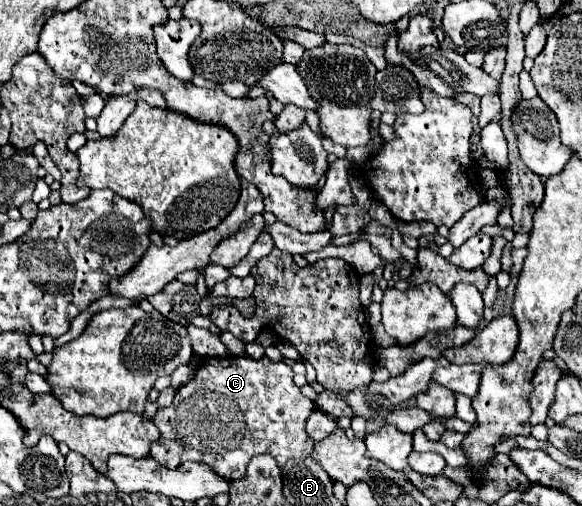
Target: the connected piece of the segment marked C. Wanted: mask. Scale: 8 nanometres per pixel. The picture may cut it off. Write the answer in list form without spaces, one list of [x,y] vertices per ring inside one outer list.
[[[248,354],[204,360],[198,366],[194,378],[176,392],[174,402],[168,408],[160,408],[152,418],[152,422],[160,430],[160,444],[152,446],[152,456],[160,464],[170,468],[176,468],[178,464],[184,464],[188,460],[204,462],[228,480],[240,480],[240,476],[244,476],[246,472],[248,460],[256,456],[256,452],[268,452],[276,458],[280,468],[290,458],[310,456],[314,442],[304,432],[304,424],[314,406],[310,398],[302,396],[292,376],[294,372],[288,364],[274,362],[266,354],[260,360],[254,360]]]

